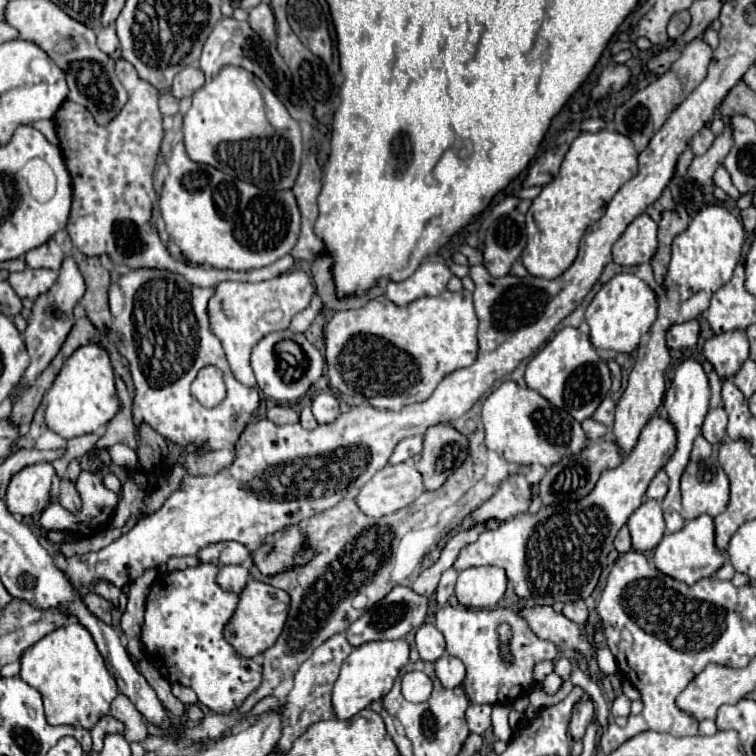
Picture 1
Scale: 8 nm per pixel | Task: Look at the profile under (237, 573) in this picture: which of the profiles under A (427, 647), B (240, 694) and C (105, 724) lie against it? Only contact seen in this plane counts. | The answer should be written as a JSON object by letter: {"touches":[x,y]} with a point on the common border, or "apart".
{"A":"apart","B":{"touches":[221,586]},"C":"apart"}

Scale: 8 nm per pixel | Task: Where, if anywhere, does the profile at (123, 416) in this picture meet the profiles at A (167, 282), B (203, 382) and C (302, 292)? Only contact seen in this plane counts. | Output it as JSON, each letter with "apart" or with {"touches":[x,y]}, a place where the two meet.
{"A":{"touches":[131,412]},"B":"apart","C":"apart"}

